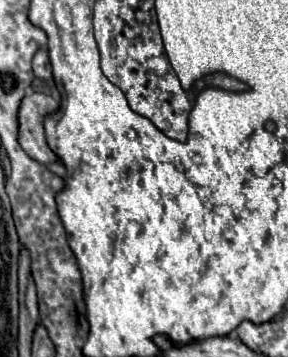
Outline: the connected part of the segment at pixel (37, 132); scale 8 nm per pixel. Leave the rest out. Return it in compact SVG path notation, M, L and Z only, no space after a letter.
M32 93L22 99L18 109L18 143L38 163L52 163L56 155L44 137L44 117L58 109L58 101L46 93Z

